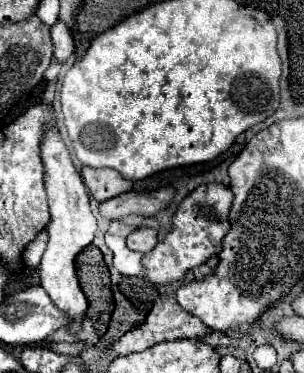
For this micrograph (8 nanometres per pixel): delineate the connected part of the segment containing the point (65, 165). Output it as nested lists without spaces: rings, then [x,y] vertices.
[[[50,128],[44,138],[42,138],[42,162],[46,168],[46,176],[44,176],[44,184],[46,184],[46,192],[48,192],[48,204],[50,204],[50,222],[48,222],[48,246],[46,252],[42,256],[40,262],[40,284],[44,286],[44,290],[50,294],[52,302],[68,312],[72,316],[70,322],[70,330],[76,332],[82,318],[86,316],[86,296],[80,290],[78,278],[76,278],[76,268],[74,268],[74,258],[76,254],[86,248],[96,232],[96,218],[90,210],[90,198],[88,198],[88,190],[82,182],[82,176],[76,172],[68,148],[64,146],[60,132],[56,132],[54,128]]]

